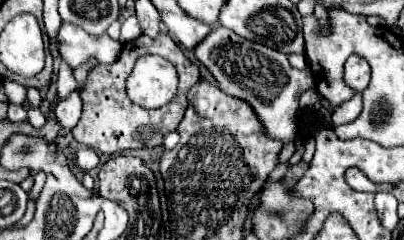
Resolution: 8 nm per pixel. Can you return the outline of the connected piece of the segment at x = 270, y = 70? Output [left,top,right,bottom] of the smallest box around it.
[195,25,313,145]

